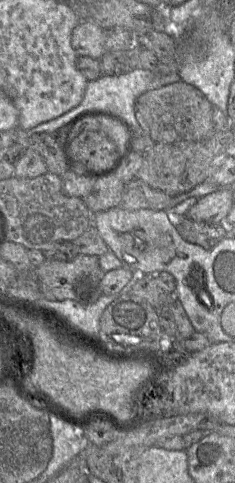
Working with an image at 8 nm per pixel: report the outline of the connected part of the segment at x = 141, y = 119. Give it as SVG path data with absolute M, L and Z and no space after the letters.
M182 80L141 94L135 101L135 116L144 133L155 143L200 141L214 132L213 105L195 86Z

